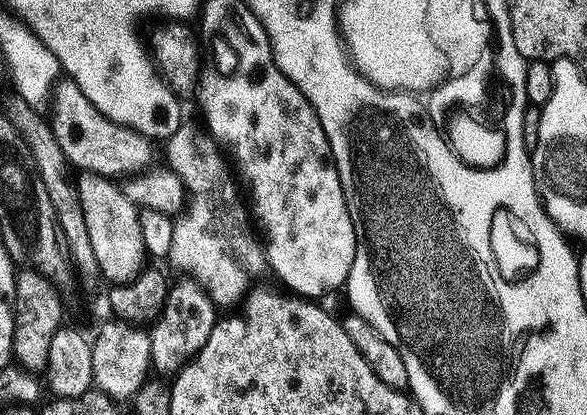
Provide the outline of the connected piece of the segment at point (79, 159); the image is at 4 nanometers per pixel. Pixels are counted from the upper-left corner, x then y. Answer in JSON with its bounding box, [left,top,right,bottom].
[48,77,151,177]

